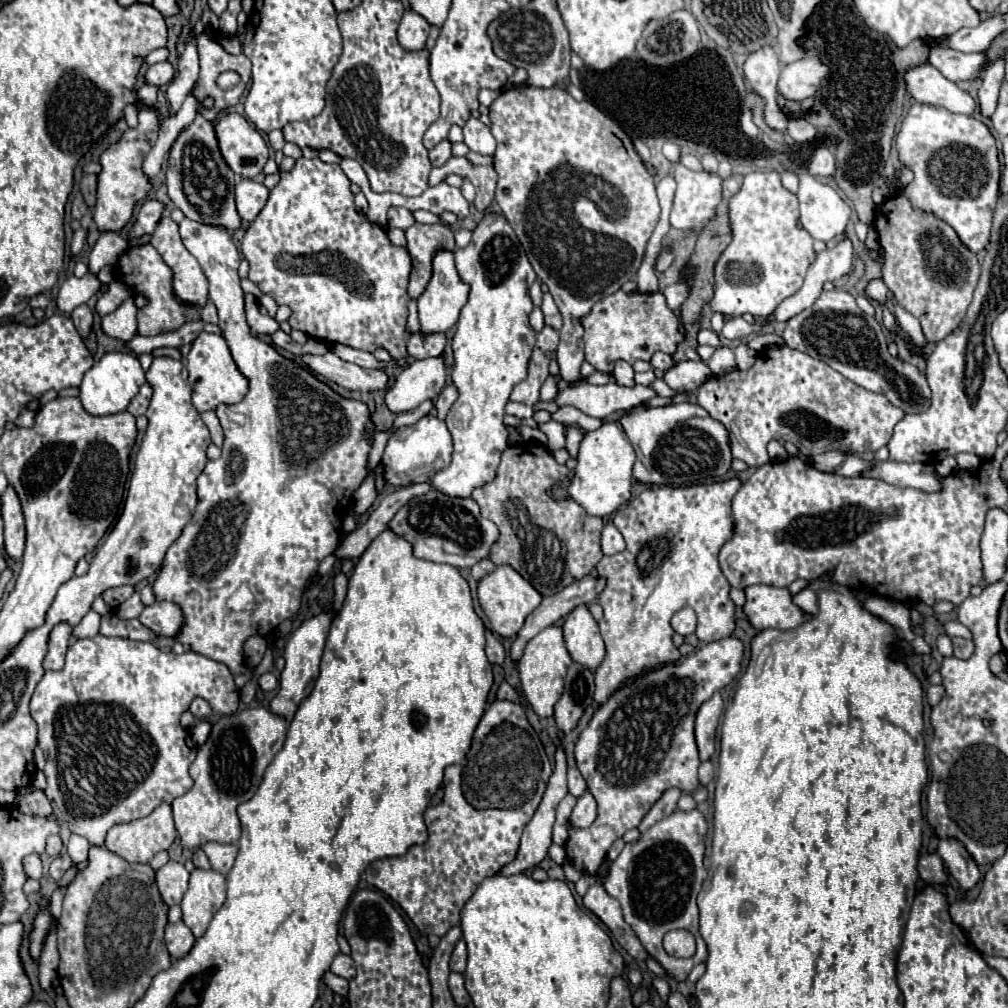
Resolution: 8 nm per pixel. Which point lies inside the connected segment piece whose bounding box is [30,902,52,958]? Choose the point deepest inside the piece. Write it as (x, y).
(43, 921)

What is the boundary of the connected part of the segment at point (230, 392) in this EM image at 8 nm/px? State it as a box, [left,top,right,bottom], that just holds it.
[186,332,248,412]

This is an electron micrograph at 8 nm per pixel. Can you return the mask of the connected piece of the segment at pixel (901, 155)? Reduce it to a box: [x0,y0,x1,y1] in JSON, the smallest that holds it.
[896,104,1000,254]

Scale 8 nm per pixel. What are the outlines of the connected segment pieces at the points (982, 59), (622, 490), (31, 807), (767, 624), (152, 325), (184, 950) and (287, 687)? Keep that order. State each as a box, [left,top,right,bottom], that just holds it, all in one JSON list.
[[928,48,986,82],[568,422,634,516],[14,790,52,816],[744,584,810,630],[112,244,200,336],[166,922,196,958],[270,610,334,720]]

